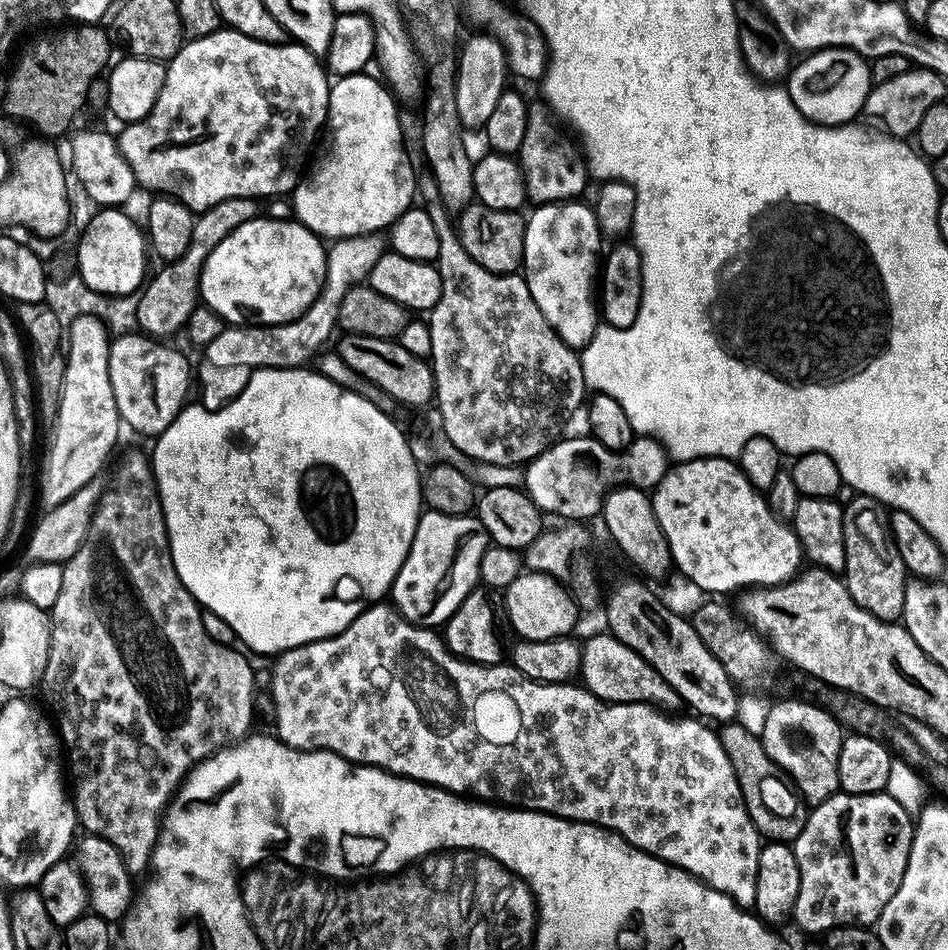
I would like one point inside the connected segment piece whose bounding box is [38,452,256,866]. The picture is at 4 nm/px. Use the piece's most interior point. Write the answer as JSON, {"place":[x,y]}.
{"place":[136,687]}

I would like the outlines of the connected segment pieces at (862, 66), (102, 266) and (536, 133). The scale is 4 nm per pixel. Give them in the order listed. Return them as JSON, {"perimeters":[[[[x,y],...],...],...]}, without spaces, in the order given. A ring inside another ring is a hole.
{"perimeters":[[[[832,46],[805,55],[802,62],[793,65],[786,78],[786,89],[796,108],[804,117],[825,126],[839,126],[851,123],[865,109],[869,92],[874,85],[869,61],[851,48]]],[[[116,206],[96,210],[80,236],[80,245],[75,245],[74,251],[82,282],[86,282],[90,290],[109,298],[132,296],[141,287],[144,280],[142,274],[150,261],[145,229],[141,225],[139,228],[124,210]]],[[[529,103],[528,125],[526,135],[522,137],[518,163],[524,175],[524,195],[536,206],[562,204],[565,200],[583,197],[584,187],[590,184],[587,167],[572,164],[560,141],[560,132],[551,124],[551,120],[554,120],[553,113],[543,103]]]]}

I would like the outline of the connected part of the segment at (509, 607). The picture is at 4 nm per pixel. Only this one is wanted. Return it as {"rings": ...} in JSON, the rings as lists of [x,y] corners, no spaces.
{"rings":[[[531,570],[521,571],[520,576],[514,578],[514,582],[510,582],[508,588],[503,589],[502,607],[511,631],[513,628],[517,632],[515,635],[521,640],[557,640],[560,636],[568,636],[576,628],[576,619],[582,615],[576,599],[573,598],[565,585],[554,579],[553,576],[548,575],[547,572]]]}

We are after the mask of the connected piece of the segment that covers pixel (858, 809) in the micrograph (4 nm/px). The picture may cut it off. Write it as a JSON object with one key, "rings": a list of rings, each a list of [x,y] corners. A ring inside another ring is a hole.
{"rings":[[[841,790],[815,805],[806,818],[806,826],[802,826],[802,834],[790,844],[794,858],[798,858],[800,875],[798,902],[792,911],[797,926],[804,932],[827,934],[830,929],[845,928],[847,924],[875,925],[882,910],[886,910],[886,902],[894,898],[902,874],[906,874],[913,831],[913,817],[887,791],[850,794]]]}

